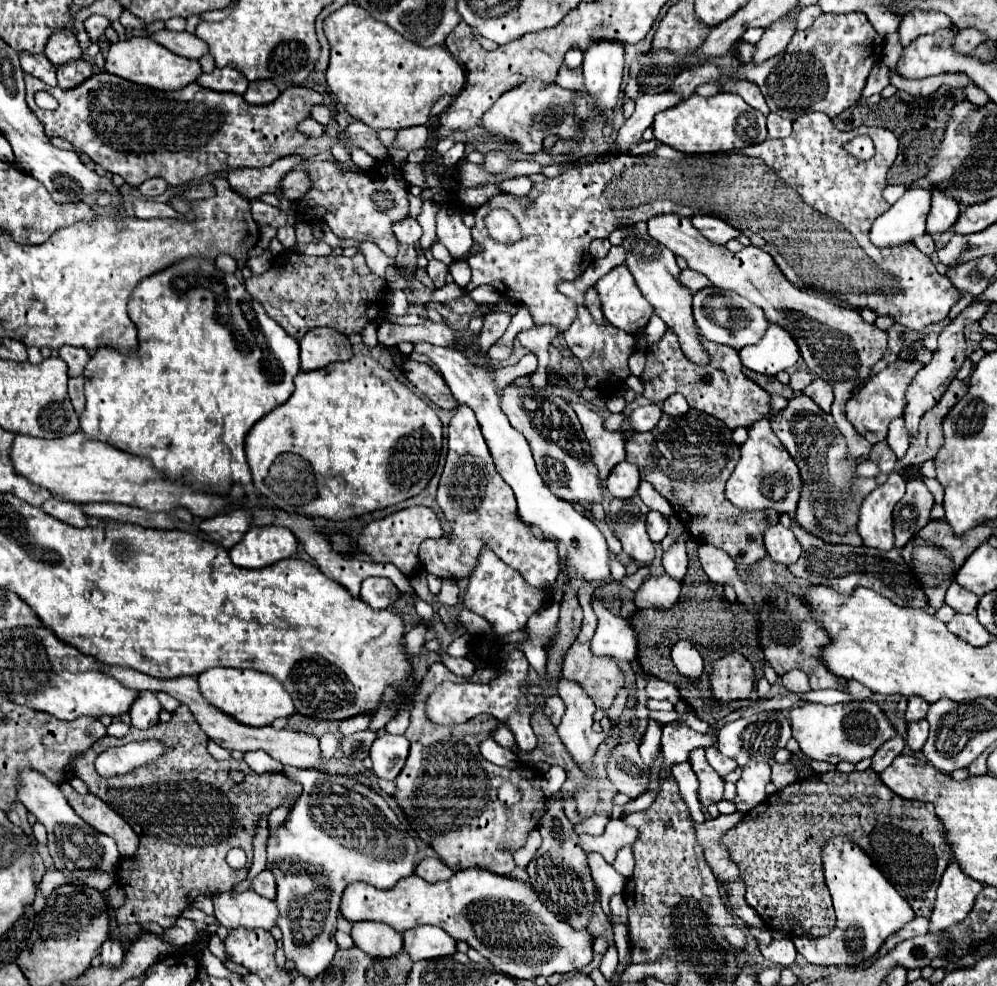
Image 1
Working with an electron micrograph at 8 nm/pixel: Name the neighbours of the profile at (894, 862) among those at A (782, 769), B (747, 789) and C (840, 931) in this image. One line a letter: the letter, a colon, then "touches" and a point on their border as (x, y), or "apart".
A: touches (788, 784)
B: touches (756, 804)
C: touches (829, 891)

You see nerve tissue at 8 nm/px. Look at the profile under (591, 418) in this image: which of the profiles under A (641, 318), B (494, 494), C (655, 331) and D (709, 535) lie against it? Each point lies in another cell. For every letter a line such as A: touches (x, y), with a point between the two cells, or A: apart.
A: apart
B: apart
C: apart
D: touches (624, 445)

